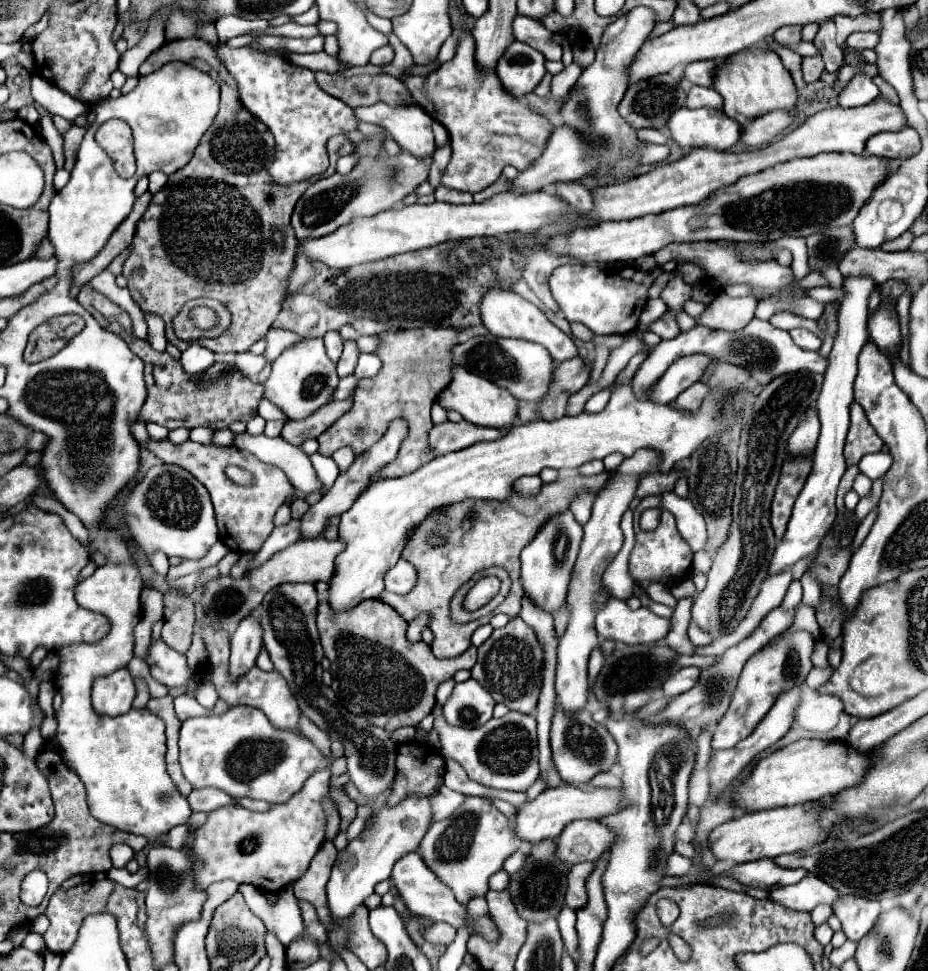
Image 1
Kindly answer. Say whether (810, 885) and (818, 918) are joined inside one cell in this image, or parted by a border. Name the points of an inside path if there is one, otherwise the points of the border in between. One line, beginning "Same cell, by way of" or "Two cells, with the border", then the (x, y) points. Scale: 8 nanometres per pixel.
Two cells, with the border (811, 913), (819, 904), (828, 904), (830, 907), (832, 907)

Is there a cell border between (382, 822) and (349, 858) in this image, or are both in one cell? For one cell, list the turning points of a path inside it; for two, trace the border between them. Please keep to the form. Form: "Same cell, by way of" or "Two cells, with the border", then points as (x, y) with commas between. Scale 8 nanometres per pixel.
Same cell, by way of (359, 848)

